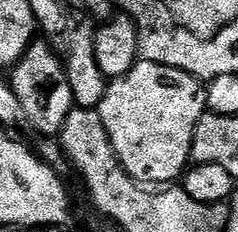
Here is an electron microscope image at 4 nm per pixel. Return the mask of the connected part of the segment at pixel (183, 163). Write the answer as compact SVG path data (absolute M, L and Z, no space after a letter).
M143 60L137 61L134 68L130 68L130 72L126 72L126 76L121 78L111 79L108 83L108 91L104 99L100 101L98 107L100 115L102 116L102 124L106 128L110 136L110 142L122 164L124 171L129 174L135 182L141 184L152 184L148 182L160 182L156 184L172 184L172 182L181 177L189 169L190 159L192 157L192 141L194 140L194 128L198 128L198 120L202 120L202 116L208 110L208 91L205 83L201 79L196 78L192 74L187 74L185 70L178 68L170 68L166 64L154 64L153 62L146 62Z

